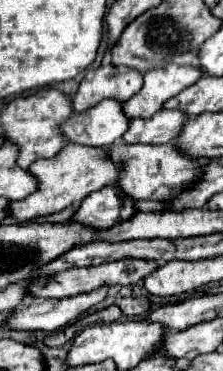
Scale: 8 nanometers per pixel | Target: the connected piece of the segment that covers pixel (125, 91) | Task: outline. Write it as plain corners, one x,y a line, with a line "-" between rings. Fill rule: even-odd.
101,65
85,73
79,91
73,97
73,109
87,111
103,99
131,99
143,85
143,75
135,69
119,69
117,65

